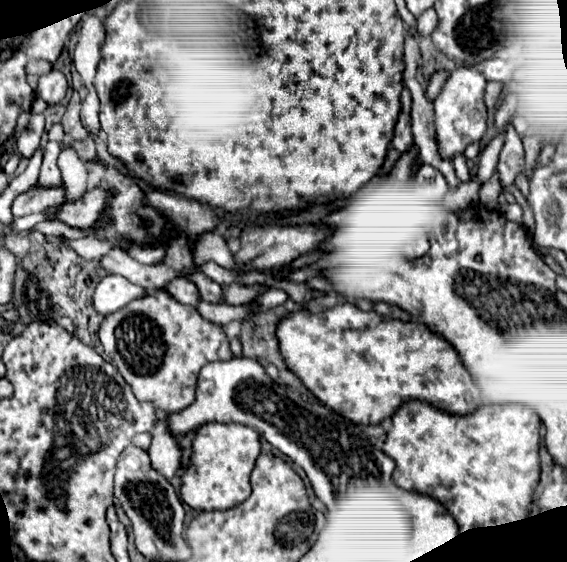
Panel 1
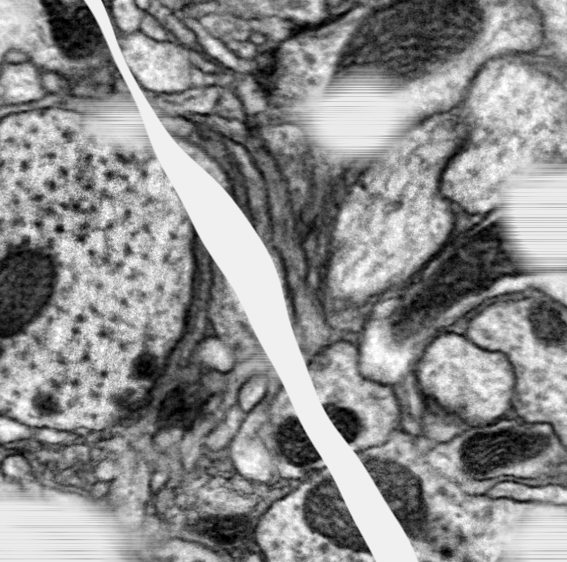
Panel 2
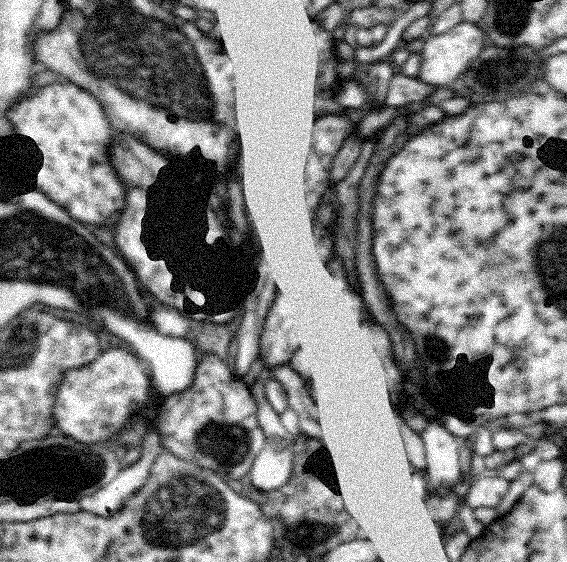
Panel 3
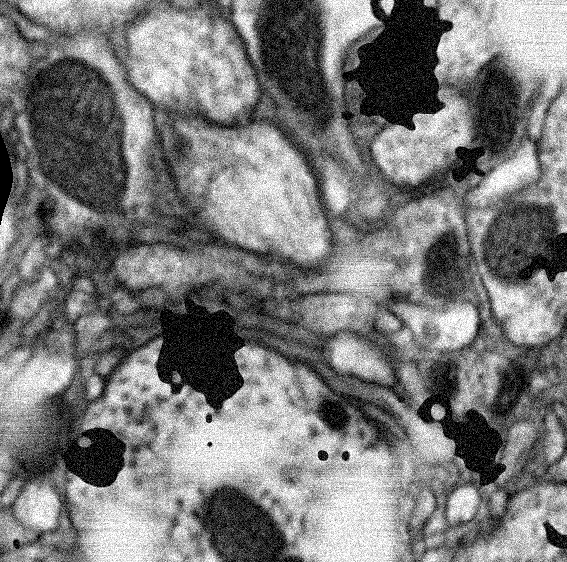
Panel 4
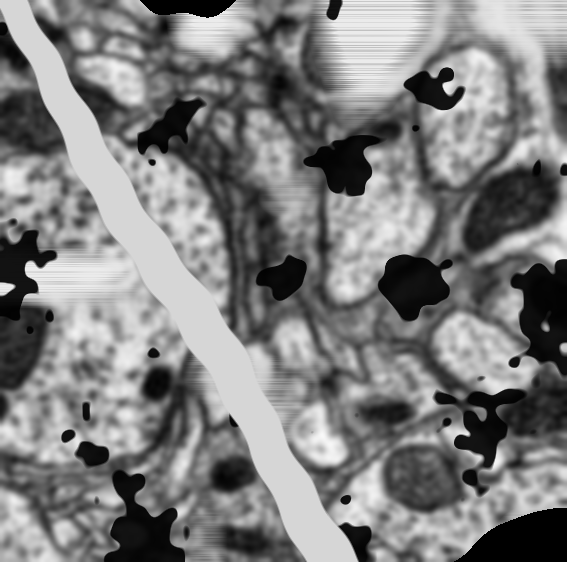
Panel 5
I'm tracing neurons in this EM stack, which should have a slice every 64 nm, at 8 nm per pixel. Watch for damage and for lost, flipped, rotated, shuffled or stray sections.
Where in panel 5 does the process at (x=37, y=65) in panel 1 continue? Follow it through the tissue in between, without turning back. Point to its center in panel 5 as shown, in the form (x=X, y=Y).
(x=67, y=534)

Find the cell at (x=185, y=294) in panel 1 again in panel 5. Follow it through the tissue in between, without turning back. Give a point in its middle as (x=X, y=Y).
(x=294, y=388)

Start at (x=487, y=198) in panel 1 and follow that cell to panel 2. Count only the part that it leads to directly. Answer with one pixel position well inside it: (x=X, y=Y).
(x=245, y=50)

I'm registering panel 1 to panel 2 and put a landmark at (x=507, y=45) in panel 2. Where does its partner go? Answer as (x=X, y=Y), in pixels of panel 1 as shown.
(x=548, y=424)

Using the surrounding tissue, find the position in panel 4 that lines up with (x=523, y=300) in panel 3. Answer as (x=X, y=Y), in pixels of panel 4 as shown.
(x=273, y=490)

